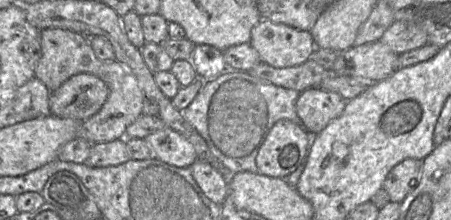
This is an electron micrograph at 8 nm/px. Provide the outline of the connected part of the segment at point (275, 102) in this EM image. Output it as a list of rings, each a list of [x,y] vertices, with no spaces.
[[[227,69],[215,78],[205,80],[203,87],[194,100],[182,111],[184,118],[197,130],[205,139],[212,154],[233,174],[238,172],[259,173],[256,166],[258,151],[266,139],[273,125],[286,119],[301,126],[308,135],[308,151],[312,146],[316,135],[310,132],[304,125],[296,112],[296,101],[300,92],[276,86],[270,82],[256,78],[247,71]]]

